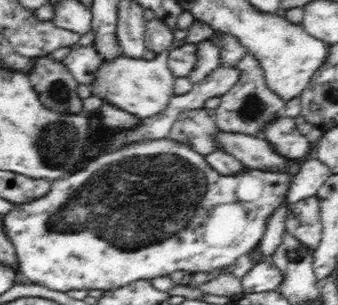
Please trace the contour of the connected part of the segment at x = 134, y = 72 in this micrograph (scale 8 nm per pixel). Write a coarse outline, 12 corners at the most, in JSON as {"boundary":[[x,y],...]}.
{"boundary":[[195,19],[182,40],[153,59],[106,60],[92,95],[140,119],[174,95],[172,49],[212,37]]}

